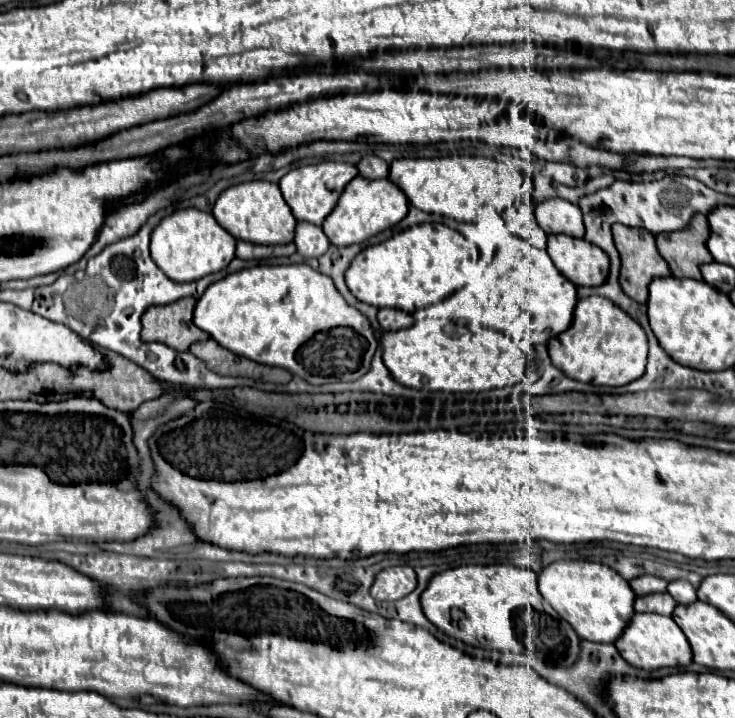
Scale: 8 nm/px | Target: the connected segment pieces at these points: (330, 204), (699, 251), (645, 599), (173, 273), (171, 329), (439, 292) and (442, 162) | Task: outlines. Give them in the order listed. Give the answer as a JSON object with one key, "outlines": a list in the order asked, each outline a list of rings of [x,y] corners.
{"outlines":[[[[324,161],[318,165],[306,165],[306,167],[298,167],[298,169],[290,171],[288,175],[284,175],[280,179],[278,187],[280,187],[286,203],[290,205],[290,209],[298,221],[322,225],[322,221],[334,209],[338,197],[342,195],[346,183],[352,181],[352,177],[356,177],[356,175],[358,175],[356,165],[338,163],[338,161]]],[[[694,217],[692,225],[674,233],[656,235],[656,245],[674,277],[702,279],[700,265],[710,263],[712,255],[706,249],[708,241],[708,221],[706,217]]],[[[652,593],[636,597],[636,611],[638,613],[660,613],[660,615],[672,615],[676,607],[676,601],[668,593]]],[[[188,207],[164,217],[152,231],[150,253],[154,263],[176,283],[196,281],[204,275],[224,269],[236,251],[236,239],[218,225],[212,213]]],[[[184,297],[168,305],[148,307],[142,315],[142,341],[164,343],[176,351],[188,351],[188,347],[208,335],[192,323],[194,297]]],[[[422,223],[416,227],[403,230],[393,237],[366,247],[364,251],[360,251],[360,255],[356,255],[356,259],[350,263],[348,271],[346,271],[346,283],[348,289],[352,291],[352,295],[356,295],[356,299],[374,305],[374,307],[396,307],[400,311],[408,311],[414,313],[416,309],[428,307],[432,303],[438,303],[442,299],[446,299],[450,293],[458,291],[460,287],[466,285],[466,275],[468,269],[472,269],[478,261],[480,253],[478,247],[474,243],[470,243],[468,239],[464,239],[464,235],[460,235],[458,231],[440,225],[440,223]]],[[[454,155],[436,159],[396,159],[390,165],[388,179],[406,193],[414,207],[466,223],[504,213],[514,205],[522,189],[522,177],[516,169],[488,157]]]]}

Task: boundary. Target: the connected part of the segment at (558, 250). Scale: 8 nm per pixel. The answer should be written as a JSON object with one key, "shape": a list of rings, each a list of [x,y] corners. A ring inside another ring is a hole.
{"shape":[[[550,235],[546,251],[556,269],[574,285],[602,285],[608,277],[608,255],[584,239]]]}

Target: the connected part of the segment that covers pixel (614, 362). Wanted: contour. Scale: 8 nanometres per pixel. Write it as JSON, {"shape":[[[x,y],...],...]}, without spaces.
{"shape":[[[592,295],[578,301],[570,329],[550,339],[548,353],[554,367],[570,379],[592,385],[622,387],[644,375],[648,363],[648,339],[644,329],[618,305]]]}

